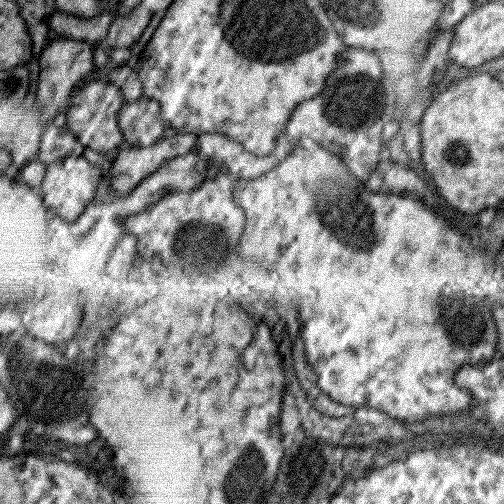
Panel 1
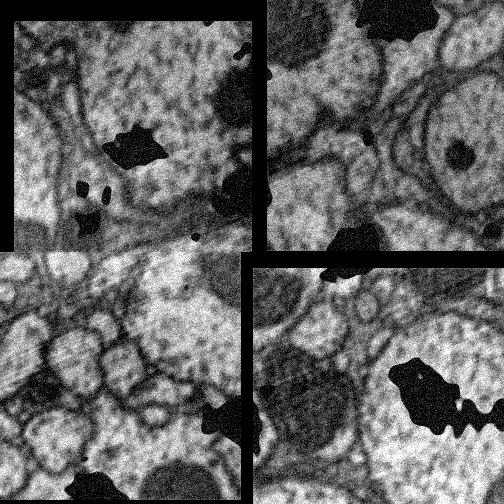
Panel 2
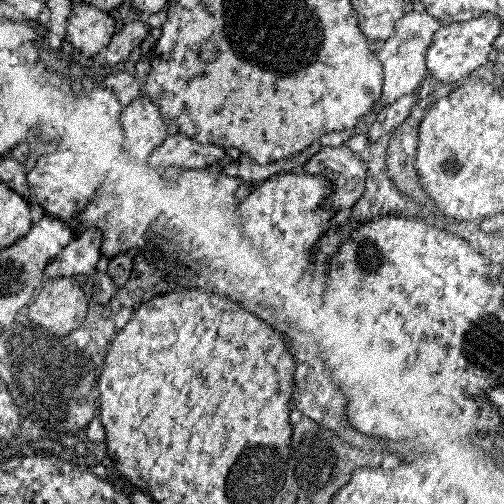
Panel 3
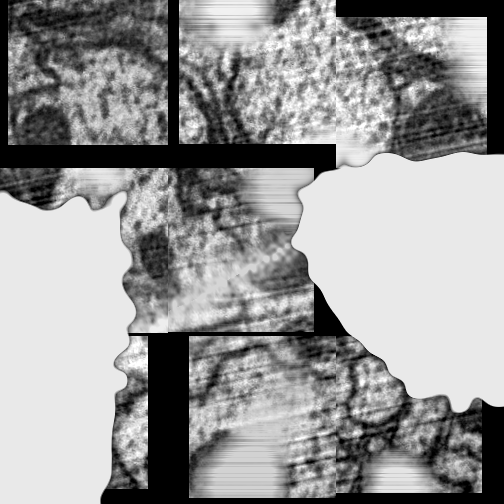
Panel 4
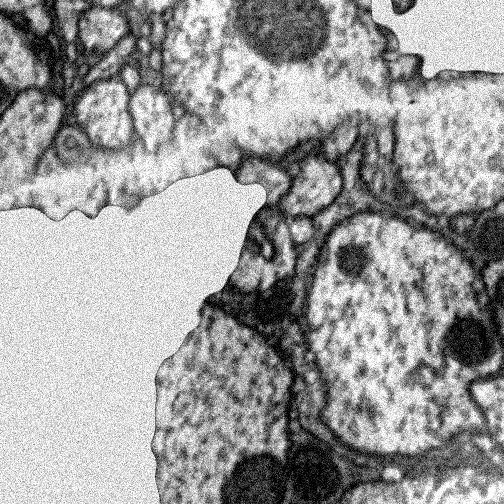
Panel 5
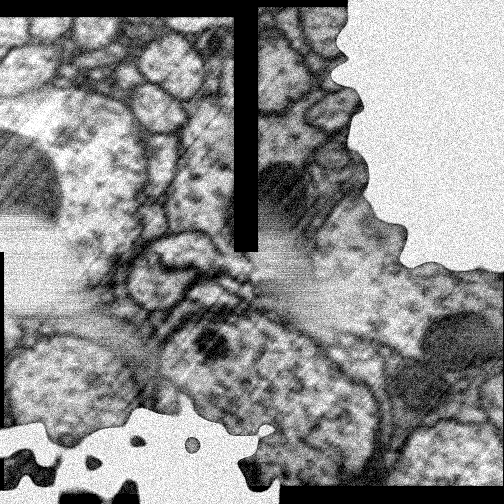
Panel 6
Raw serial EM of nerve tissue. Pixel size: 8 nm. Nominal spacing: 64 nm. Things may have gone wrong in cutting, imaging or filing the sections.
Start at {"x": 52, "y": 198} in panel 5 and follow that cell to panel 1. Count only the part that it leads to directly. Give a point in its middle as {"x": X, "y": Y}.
{"x": 70, "y": 184}

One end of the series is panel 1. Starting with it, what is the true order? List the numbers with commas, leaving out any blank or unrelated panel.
1, 4, 2, 3, 6, 5

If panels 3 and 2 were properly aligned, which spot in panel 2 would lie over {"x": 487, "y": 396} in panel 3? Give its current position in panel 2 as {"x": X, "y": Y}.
{"x": 240, "y": 157}

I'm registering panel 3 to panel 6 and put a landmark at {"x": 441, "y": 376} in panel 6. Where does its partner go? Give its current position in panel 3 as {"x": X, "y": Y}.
{"x": 296, "y": 476}

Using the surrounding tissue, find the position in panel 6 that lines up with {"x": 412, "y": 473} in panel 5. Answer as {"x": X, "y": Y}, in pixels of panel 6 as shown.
{"x": 381, "y": 481}

